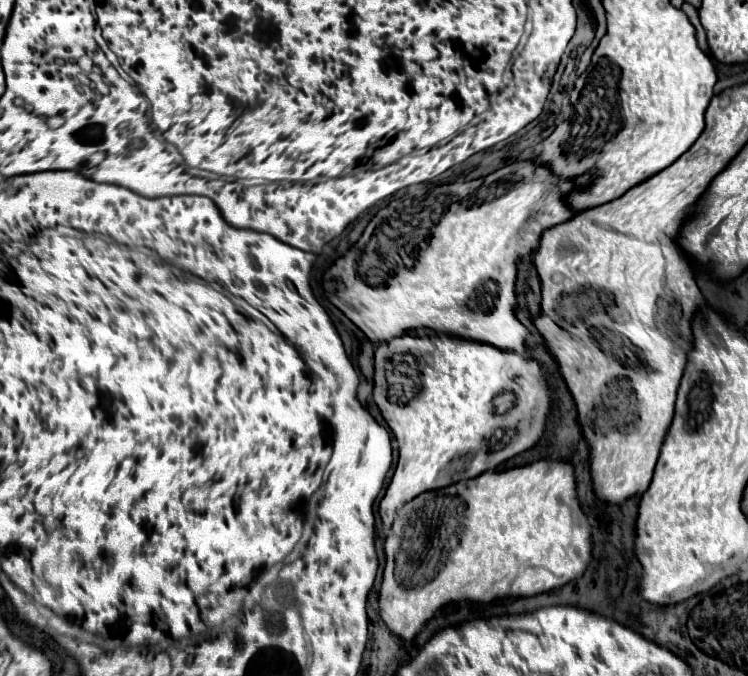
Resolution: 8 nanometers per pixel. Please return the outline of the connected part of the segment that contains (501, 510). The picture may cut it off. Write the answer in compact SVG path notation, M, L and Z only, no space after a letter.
M537 460L525 466L517 466L517 468L509 468L509 470L489 470L483 472L481 476L475 476L473 480L461 480L457 484L439 488L439 490L429 490L423 492L419 496L415 496L413 500L409 500L405 506L401 506L397 510L395 522L385 538L385 554L387 554L387 566L385 566L385 574L383 574L383 584L381 584L381 598L379 598L379 612L381 618L385 620L385 624L389 626L389 630L405 640L413 640L413 636L421 630L421 626L425 624L425 620L429 620L443 604L453 602L453 600L473 600L473 602L491 602L493 598L501 598L501 596L535 596L535 594L543 594L549 592L553 588L561 588L565 584L569 584L571 580L577 580L585 566L591 560L591 552L593 552L593 530L589 524L589 518L585 516L581 502L577 498L577 480L575 480L575 470L569 462L565 460Z

